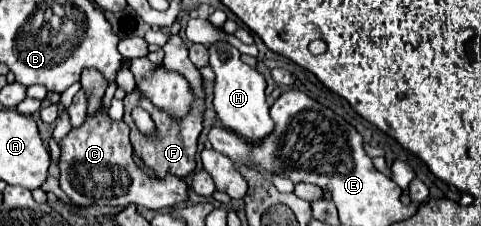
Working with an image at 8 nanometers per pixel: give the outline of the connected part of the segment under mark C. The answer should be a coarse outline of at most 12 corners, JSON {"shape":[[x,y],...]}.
{"shape":[[103,105],[59,141],[77,205],[169,209],[183,179],[139,167],[125,121]]}

